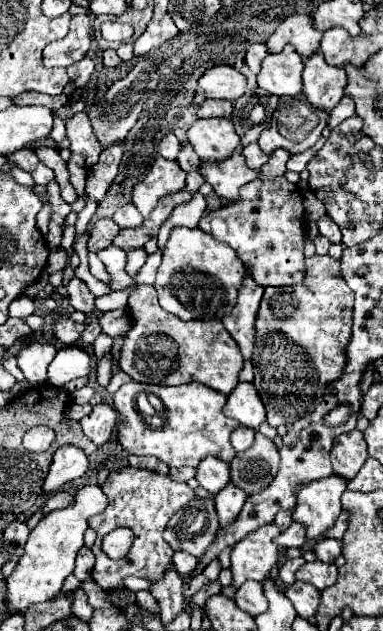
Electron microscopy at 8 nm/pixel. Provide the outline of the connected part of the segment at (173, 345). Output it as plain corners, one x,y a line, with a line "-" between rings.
141,285
129,295
129,317
131,331
125,337
119,365
133,381
153,383
153,385
181,385
181,383
203,383
223,395
229,395
239,383
239,371
243,369
243,357
237,343
227,333
221,321
181,321
179,317
167,313
157,299
157,291
151,285

